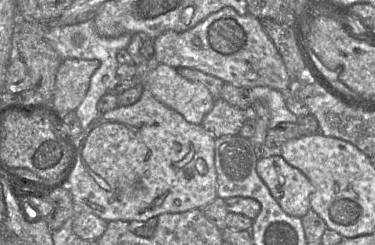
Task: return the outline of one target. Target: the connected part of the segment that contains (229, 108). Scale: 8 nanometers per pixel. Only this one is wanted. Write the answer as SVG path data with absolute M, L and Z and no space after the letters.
M216 98L213 108L205 115L201 125L215 138L239 134L247 120L245 110Z

